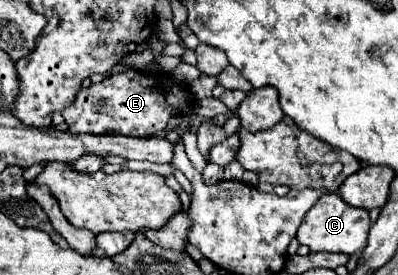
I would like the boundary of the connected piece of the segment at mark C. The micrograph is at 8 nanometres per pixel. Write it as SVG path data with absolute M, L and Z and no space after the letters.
M339 193L323 195L303 217L303 223L297 231L297 239L301 245L311 247L311 251L335 251L345 255L355 255L365 247L365 237L369 231L371 219L367 209L357 209L347 205Z

